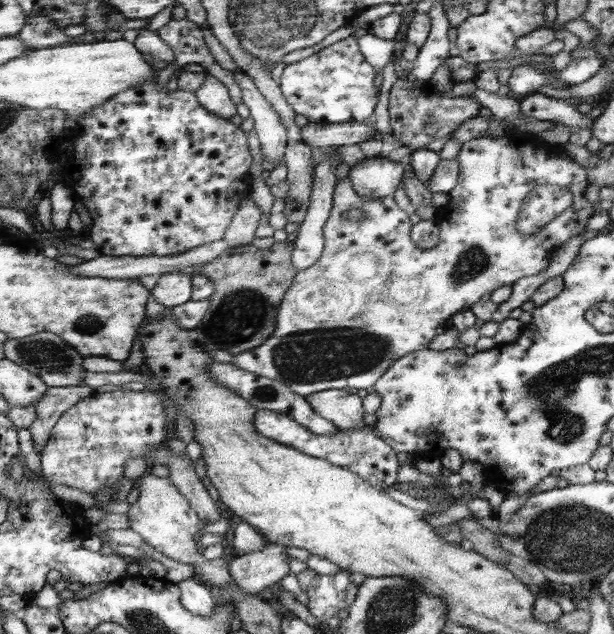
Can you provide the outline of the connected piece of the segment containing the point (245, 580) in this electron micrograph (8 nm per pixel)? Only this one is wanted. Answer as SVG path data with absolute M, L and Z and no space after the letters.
M266 541L266 547L259 552L229 558L229 572L232 582L243 592L257 595L267 586L275 584L283 576L291 574L285 551L287 546Z

